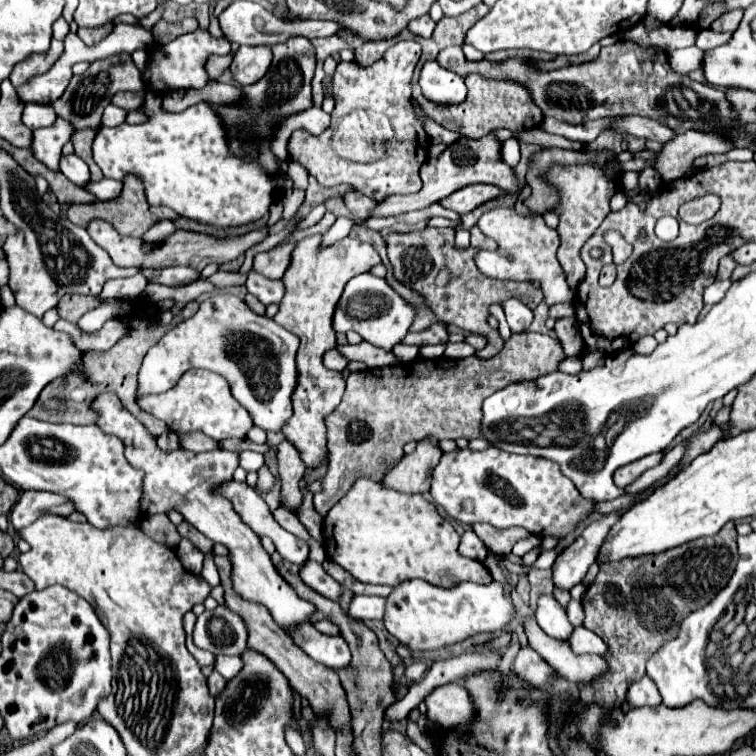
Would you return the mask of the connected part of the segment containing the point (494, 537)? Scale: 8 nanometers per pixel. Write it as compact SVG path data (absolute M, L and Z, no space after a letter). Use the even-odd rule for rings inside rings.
M473 524L473 532L483 540L483 544L495 552L495 554L509 554L513 544L529 538L529 532L525 528L507 528L507 530L499 530L493 528L491 524Z

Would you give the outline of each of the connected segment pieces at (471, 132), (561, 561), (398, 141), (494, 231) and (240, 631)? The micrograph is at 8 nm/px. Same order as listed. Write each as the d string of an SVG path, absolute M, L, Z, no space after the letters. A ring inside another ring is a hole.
M477 73L468 74L465 77L465 83L468 89L465 104L455 104L455 106L433 104L431 100L425 100L425 96L421 96L419 84L413 84L413 98L419 100L419 104L423 106L429 118L447 126L449 130L461 132L467 138L481 138L487 132L497 130L497 128L509 128L513 132L517 130L521 132L527 128L537 128L537 124L543 122L543 112L541 108L537 108L537 104L533 104L533 98L529 96L529 88L525 88L525 84L517 80L509 80L509 78L503 78L503 80L487 78Z
M613 512L613 514L603 516L597 522L591 522L581 532L581 536L557 556L553 564L553 586L555 588L571 590L585 578L589 566L595 562L595 556L599 552L603 538L607 536L609 528L619 520L619 516L621 512L619 514Z
M401 40L395 46L391 46L385 56L375 62L369 68L359 68L353 62L339 62L337 70L333 75L333 93L353 93L359 95L361 110L375 110L385 114L391 120L393 128L393 140L387 146L387 154L369 164L353 162L341 158L333 148L331 148L331 136L335 128L335 120L339 114L343 114L339 108L333 112L333 126L329 126L323 134L313 136L305 130L297 130L289 138L289 154L293 160L299 160L303 168L319 180L323 186L337 186L337 184L349 184L353 190L373 198L375 202L385 200L385 196L393 194L413 194L421 190L421 178L419 178L419 168L427 158L427 148L429 148L429 136L425 134L421 122L411 110L411 80L413 80L413 70L415 64L421 56L421 46L415 40ZM341 72L341 74L337 74ZM305 152L305 154L303 154Z
M497 206L483 214L483 234L499 244L499 252L483 252L475 256L475 264L485 276L499 280L537 280L541 282L547 306L571 302L571 288L555 256L559 248L559 234L545 224L541 214L531 212L529 216L523 216L515 210L515 206Z
M217 606L197 616L193 642L213 654L239 656L247 648L247 630L237 614Z

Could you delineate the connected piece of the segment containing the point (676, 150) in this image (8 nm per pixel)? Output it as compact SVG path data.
M711 132L677 134L659 152L655 152L657 160L653 160L653 168L661 174L665 182L673 182L691 168L697 156L721 154L731 148L733 148L731 142L721 134Z

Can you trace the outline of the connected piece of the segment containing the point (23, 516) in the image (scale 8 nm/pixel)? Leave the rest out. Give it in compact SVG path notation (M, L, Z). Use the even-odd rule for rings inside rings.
M23 492L19 502L13 506L9 520L13 528L19 532L21 528L35 522L43 510L53 510L61 516L69 516L71 512L75 512L73 504L69 504L69 500L65 500L63 496L53 496L51 492Z

